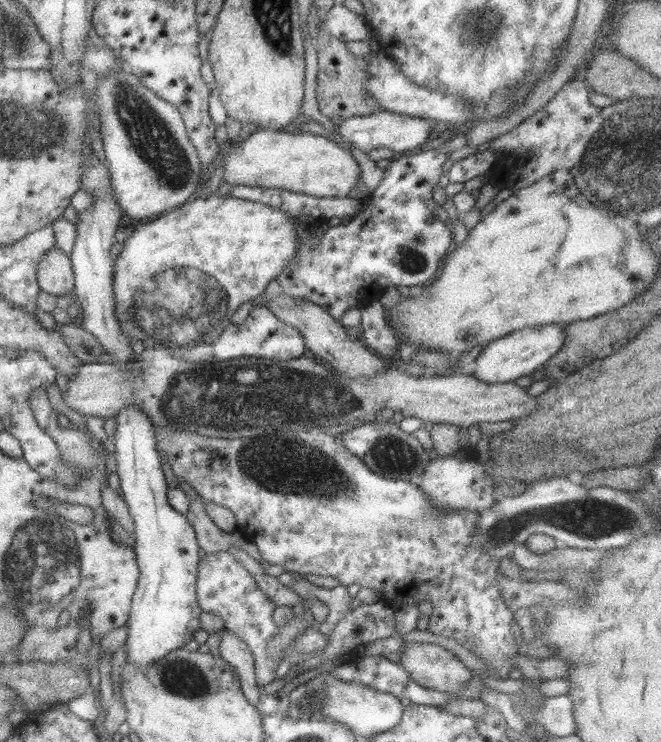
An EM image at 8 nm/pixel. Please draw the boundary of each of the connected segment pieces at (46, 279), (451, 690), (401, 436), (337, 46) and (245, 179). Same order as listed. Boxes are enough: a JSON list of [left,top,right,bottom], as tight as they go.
[[37,247,74,296],[399,642,474,694],[341,420,430,485],[315,32,381,118],[222,129,359,198]]

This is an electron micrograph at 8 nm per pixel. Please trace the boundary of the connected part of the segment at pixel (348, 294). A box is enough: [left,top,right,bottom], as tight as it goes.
[260,148,453,320]

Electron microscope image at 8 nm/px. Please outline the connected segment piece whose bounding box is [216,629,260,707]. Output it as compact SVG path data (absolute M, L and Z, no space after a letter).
M222 630L220 640L217 645L219 656L223 657L232 668L237 671L240 680L240 689L245 699L253 707L257 706L257 699L260 692L254 675L253 654L249 651L249 647L238 636L229 630Z

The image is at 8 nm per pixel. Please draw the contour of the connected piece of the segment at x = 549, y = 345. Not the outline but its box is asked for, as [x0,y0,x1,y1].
[471,323,565,384]

